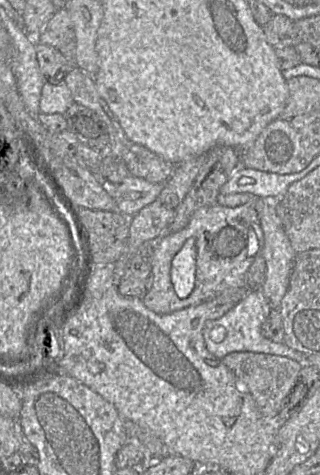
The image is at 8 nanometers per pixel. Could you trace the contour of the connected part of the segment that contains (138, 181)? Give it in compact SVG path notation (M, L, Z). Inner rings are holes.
M128 176L119 184L103 181L103 187L116 202L116 212L132 217L160 195L166 182L151 183L143 178Z

